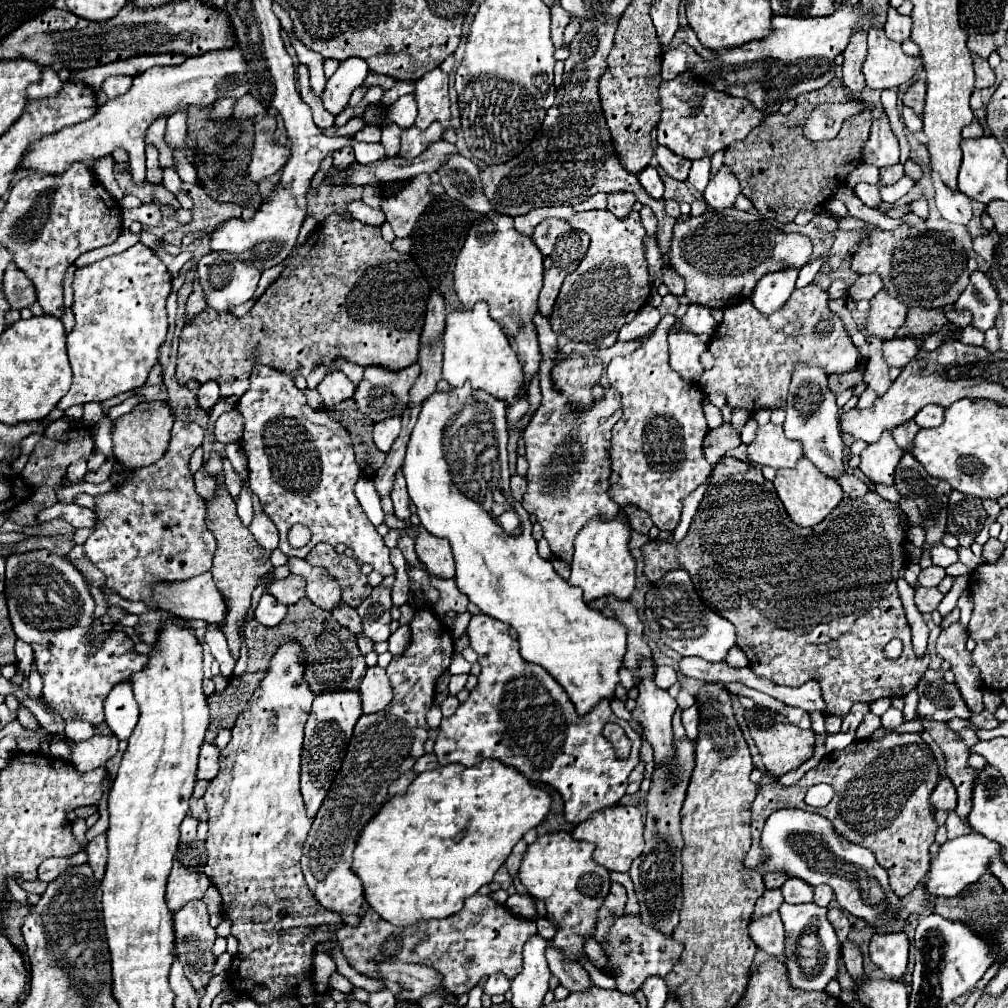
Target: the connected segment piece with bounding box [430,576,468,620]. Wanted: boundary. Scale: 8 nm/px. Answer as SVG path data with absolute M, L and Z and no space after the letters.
M430 576L434 588L440 590L440 600L436 602L436 606L432 608L434 614L438 614L438 618L442 620L446 616L446 612L454 610L454 612L466 612L466 606L468 606L468 598L458 590L456 582L454 580L442 580L442 578L436 578L436 576Z

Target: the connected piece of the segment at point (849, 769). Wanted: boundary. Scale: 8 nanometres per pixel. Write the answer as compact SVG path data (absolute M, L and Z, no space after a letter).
M886 732L884 738L880 740L856 740L844 750L834 750L826 754L820 764L804 774L796 784L792 786L782 786L778 782L764 784L752 804L752 848L744 860L746 868L758 868L758 862L762 862L762 846L760 846L760 836L762 836L762 826L766 818L782 808L800 808L808 810L810 806L804 802L804 794L808 792L810 786L826 782L834 788L836 796L826 808L814 808L812 812L828 818L834 824L834 830L844 836L846 840L864 846L874 852L878 864L886 868L890 876L890 888L898 896L908 896L920 880L924 880L926 870L930 868L930 844L934 842L938 824L934 820L934 808L930 804L930 794L938 784L938 764L936 758L930 750L930 746L922 740L920 734L896 734L896 732Z

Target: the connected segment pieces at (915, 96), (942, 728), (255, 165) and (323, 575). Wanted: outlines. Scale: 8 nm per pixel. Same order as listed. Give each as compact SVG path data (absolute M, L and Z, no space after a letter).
M922 80L914 82L906 94L904 94L904 106L912 108L918 116L922 116L922 110L924 110L924 98L926 98L926 84Z
M920 718L920 720L922 720L924 732L932 734L934 742L946 754L946 776L954 782L954 786L958 790L956 814L968 826L966 818L970 814L970 786L974 786L974 774L978 774L978 770L968 766L970 748L966 746L966 742L954 730L948 728L948 724L932 722L932 720L924 720L924 718Z
M266 112L266 120L258 122L252 162L250 162L250 178L256 182L276 174L280 168L286 166L290 158L290 150L286 146L276 146L274 142L276 127L276 118L270 116L268 112Z
M290 558L288 568L292 570L292 574L300 574L302 578L306 578L306 582L308 582L306 594L322 610L332 612L334 608L344 604L342 590L338 586L336 578L326 568L310 566L306 560L298 560L298 558Z

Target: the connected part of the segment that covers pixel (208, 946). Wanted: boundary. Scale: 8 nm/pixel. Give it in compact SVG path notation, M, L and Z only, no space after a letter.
M202 900L198 902L186 902L180 910L174 914L174 930L176 930L176 954L178 960L184 966L184 974L190 982L194 982L194 988L198 996L204 994L204 986L210 980L210 972L214 968L214 956L212 956L212 946L216 940L214 928L208 924L208 910Z

